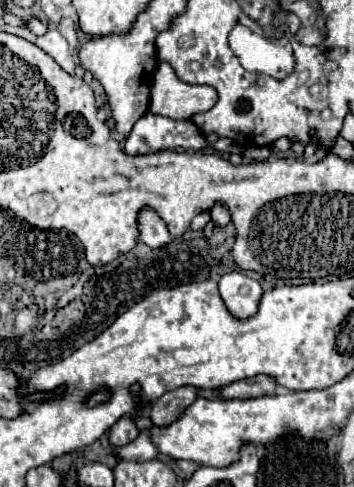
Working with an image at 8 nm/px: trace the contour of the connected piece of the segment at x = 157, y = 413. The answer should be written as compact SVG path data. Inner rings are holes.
M179 387L175 391L169 391L153 401L147 417L155 427L167 427L183 415L183 411L195 401L195 397L197 389L193 387Z

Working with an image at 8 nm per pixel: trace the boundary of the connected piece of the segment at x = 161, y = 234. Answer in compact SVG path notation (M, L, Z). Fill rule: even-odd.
M151 209L141 211L141 215L139 215L139 231L141 231L141 241L145 245L149 245L151 249L161 249L163 245L169 245L173 241L173 237L169 235L167 225Z

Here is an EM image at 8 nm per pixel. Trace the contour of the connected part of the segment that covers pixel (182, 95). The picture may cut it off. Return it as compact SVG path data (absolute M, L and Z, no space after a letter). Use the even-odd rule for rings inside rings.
M161 61L157 65L149 111L171 119L191 119L195 113L209 111L217 103L217 93L209 85L189 85L181 81L171 65Z

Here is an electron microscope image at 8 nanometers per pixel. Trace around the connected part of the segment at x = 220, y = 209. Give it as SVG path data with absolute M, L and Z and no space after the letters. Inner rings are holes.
M217 203L213 207L213 211L211 211L211 221L213 221L215 227L227 227L231 223L231 217L227 213L227 207L223 207L223 205Z

